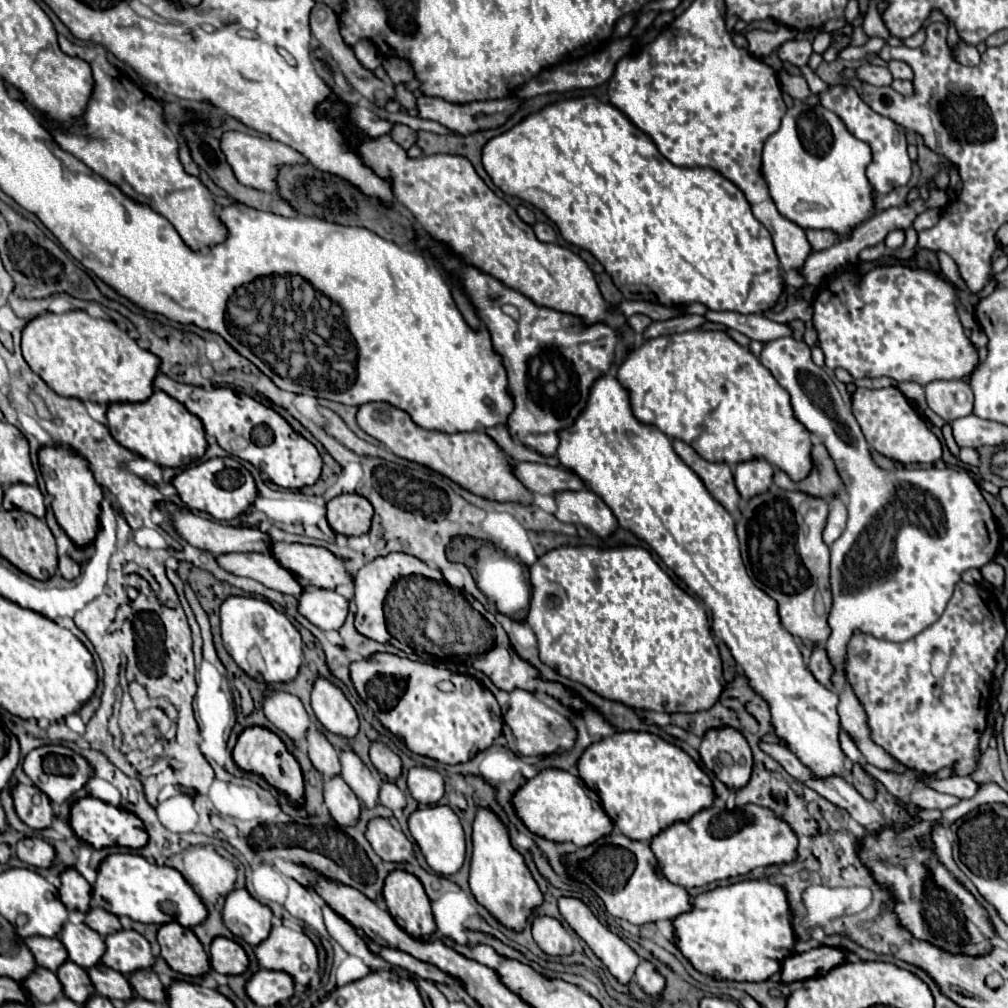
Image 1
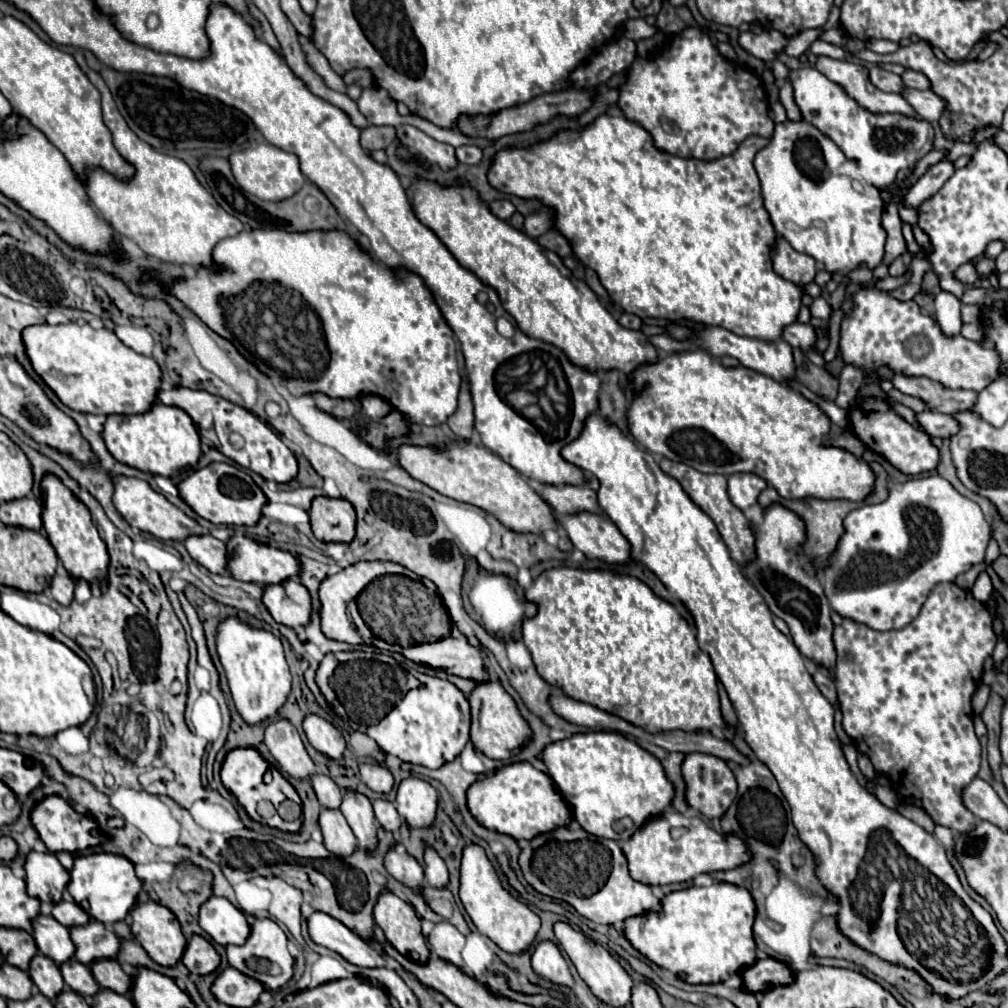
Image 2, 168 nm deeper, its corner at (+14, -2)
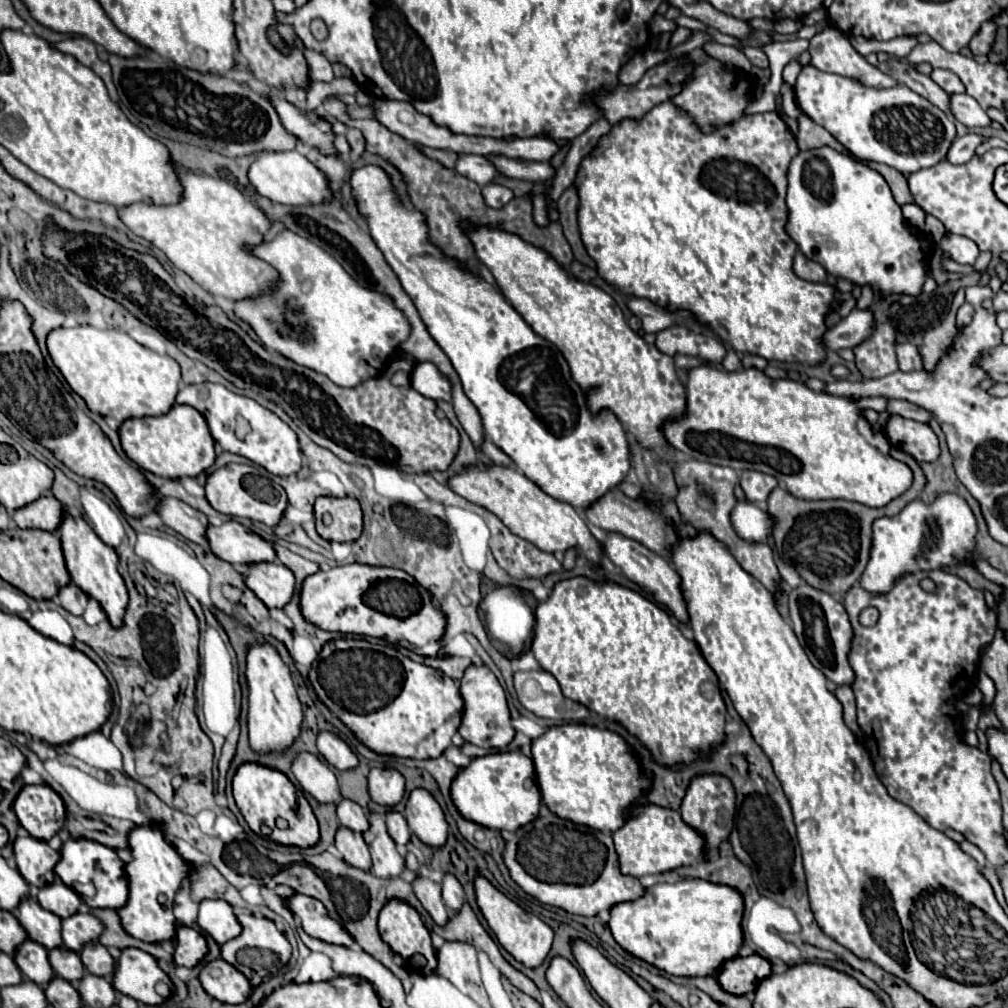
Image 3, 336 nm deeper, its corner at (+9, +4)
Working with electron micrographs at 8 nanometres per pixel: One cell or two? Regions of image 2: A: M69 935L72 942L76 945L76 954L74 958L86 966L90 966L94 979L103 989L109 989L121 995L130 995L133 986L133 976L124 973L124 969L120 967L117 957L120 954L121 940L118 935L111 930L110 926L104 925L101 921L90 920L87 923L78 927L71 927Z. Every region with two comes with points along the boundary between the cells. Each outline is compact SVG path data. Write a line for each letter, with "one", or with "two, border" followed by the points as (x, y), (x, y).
A: two, border (116, 960), (97, 959), (91, 966)

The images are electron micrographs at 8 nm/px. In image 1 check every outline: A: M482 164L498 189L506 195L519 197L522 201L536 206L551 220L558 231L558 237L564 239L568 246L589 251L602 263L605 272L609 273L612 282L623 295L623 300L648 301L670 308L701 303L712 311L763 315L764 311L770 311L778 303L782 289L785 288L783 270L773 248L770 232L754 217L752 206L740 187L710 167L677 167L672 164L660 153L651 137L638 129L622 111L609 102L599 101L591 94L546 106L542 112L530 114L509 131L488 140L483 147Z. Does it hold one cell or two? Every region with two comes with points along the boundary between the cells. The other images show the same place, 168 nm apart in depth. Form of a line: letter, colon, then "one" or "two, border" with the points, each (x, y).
A: one

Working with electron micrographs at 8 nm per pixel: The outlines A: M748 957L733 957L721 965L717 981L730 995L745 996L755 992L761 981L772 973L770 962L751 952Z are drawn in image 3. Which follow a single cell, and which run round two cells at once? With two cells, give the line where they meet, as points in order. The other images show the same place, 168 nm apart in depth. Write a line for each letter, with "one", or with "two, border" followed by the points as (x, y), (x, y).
A: one

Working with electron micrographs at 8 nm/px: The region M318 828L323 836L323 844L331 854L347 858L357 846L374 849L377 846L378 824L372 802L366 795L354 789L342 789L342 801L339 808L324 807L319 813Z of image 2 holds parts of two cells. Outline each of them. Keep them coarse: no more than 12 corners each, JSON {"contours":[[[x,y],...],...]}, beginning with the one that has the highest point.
{"contours":[[[342,789],[341,814],[361,848],[377,846],[372,802]],[[324,807],[318,828],[331,854],[347,858],[357,839],[340,808]]]}

